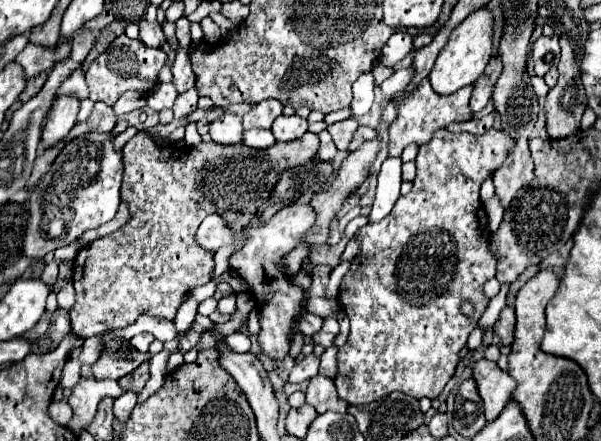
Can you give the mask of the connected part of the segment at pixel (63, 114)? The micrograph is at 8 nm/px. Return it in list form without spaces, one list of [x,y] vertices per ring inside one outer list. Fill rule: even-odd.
[[[59,95],[55,99],[55,105],[47,115],[47,123],[41,133],[41,145],[45,149],[51,149],[53,145],[61,143],[67,137],[67,133],[77,121],[77,111],[79,111],[79,101],[75,97]]]

